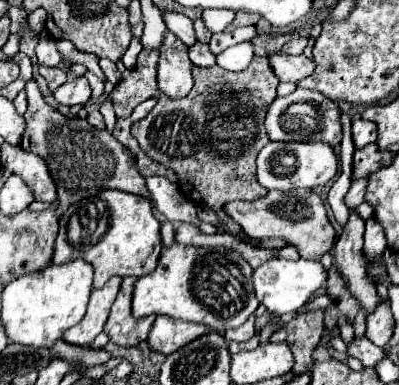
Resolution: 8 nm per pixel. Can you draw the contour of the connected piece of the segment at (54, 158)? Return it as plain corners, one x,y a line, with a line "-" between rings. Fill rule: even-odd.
28,81
26,93
28,93
28,111
24,113
26,131
22,137
22,149
42,155
44,161
48,163
50,173
58,187
60,213
66,211
72,203
78,203
104,189
118,189
150,199
144,177
140,175
138,179
134,155
122,143
118,143
110,135
110,131
96,131
86,119
66,117
54,111
50,105
44,103
38,85
34,81

